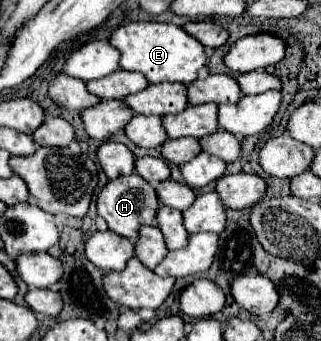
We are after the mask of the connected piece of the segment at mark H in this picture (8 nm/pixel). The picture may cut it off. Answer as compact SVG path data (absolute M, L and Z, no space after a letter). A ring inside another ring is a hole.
M131 173L131 175L121 175L117 179L111 179L101 193L97 195L97 211L99 215L107 221L109 231L123 235L127 239L137 239L139 237L139 229L143 225L151 225L157 227L157 209L159 209L159 199L157 193L153 189L153 185L149 185L141 175Z

